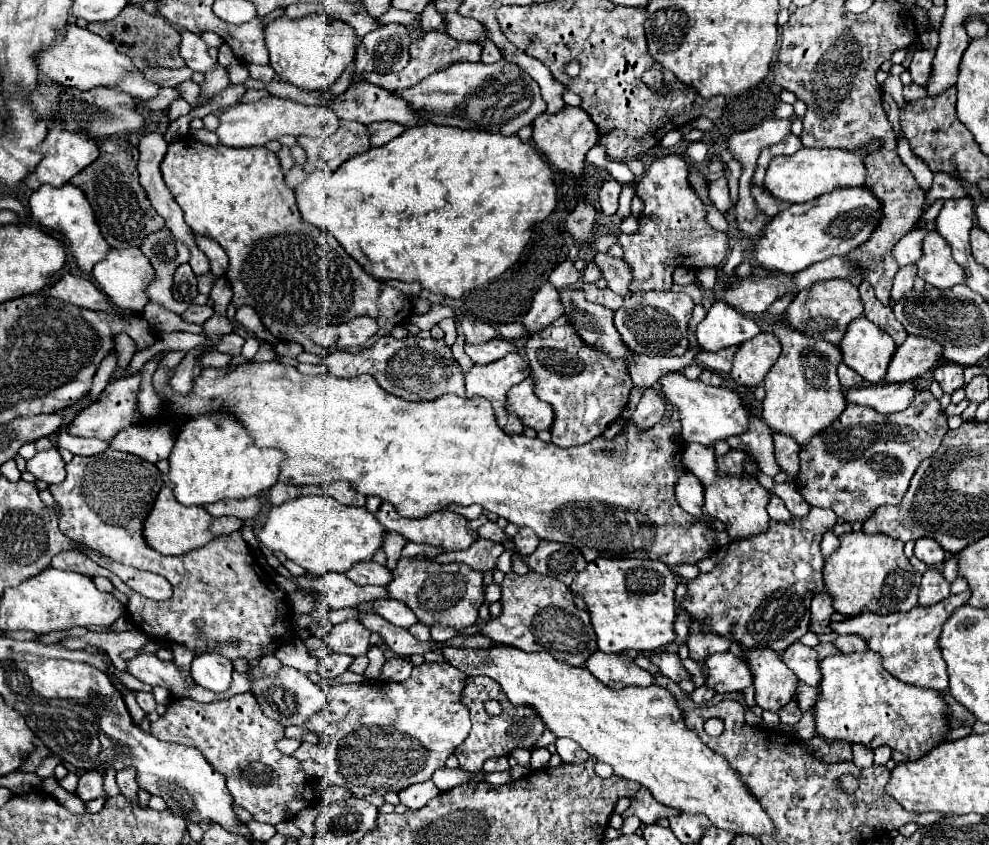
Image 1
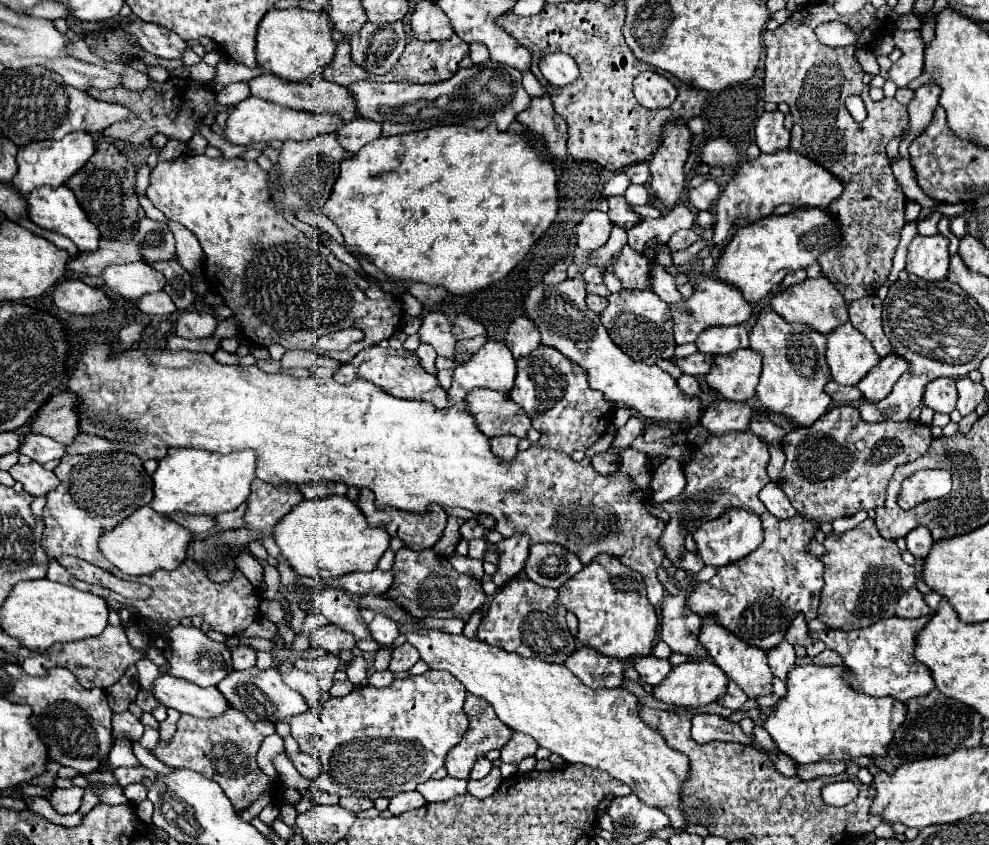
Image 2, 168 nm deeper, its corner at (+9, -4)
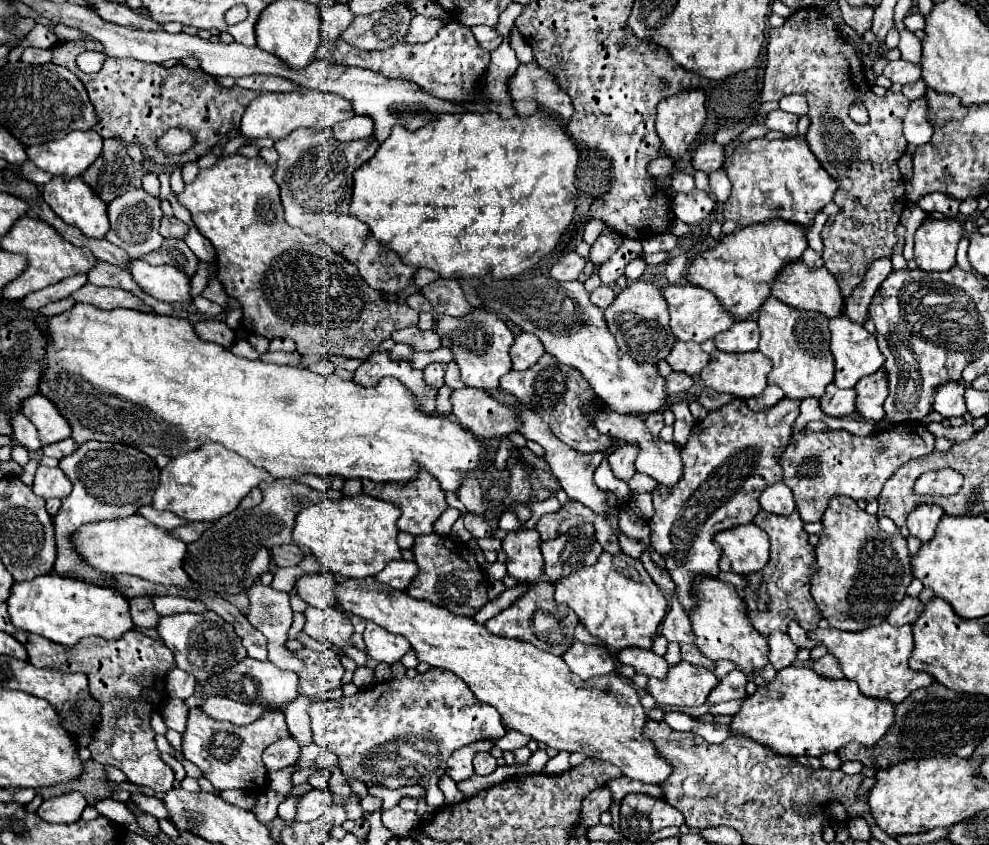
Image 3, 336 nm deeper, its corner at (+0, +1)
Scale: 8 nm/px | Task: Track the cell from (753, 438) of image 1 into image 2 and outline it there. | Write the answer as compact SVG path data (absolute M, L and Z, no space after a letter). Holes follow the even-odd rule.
M715 401L701 413L701 425L711 433L727 433L727 431L745 431L749 427L753 409L747 403L735 401Z

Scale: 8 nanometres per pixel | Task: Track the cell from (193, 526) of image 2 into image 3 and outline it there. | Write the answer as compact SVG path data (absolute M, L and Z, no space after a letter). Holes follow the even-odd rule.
M144 506L144 508L140 508L138 514L144 516L144 518L148 518L150 522L154 522L156 526L160 526L160 528L168 528L168 530L174 530L174 528L178 528L178 526L186 526L186 524L188 524L188 520L182 520L180 516L174 516L172 512L166 512L166 510L160 512L160 510L152 508L152 506Z

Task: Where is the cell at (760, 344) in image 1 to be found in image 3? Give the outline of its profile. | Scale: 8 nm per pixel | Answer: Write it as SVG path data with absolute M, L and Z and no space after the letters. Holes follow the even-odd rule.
M714 350L710 354L710 364L702 370L700 376L706 388L748 400L764 392L770 368L770 358L758 350L746 354L728 354Z

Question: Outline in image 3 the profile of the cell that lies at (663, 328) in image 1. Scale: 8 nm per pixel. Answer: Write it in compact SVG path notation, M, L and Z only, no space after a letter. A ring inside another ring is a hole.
M644 280L630 282L614 298L614 302L606 308L604 314L606 314L610 332L618 340L618 348L622 352L634 356L634 360L638 360L638 362L656 364L660 360L666 360L666 356L670 354L670 348L676 342L676 336L670 332L670 326L668 326L668 320L670 320L668 304L662 296L662 292L658 290L658 286L652 282L644 282Z

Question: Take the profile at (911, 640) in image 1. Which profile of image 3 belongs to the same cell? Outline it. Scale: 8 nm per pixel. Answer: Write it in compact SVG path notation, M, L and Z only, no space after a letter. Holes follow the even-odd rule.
M882 622L880 626L870 626L862 632L842 632L826 628L822 632L822 644L828 648L830 654L834 654L840 660L844 678L854 680L864 696L886 698L898 704L914 690L928 688L930 682L934 682L932 676L926 676L924 672L914 672L908 666L910 652L914 650L912 624L892 626L888 622Z

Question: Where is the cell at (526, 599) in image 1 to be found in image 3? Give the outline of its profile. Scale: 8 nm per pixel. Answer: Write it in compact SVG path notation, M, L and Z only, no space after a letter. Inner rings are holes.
M534 582L534 584L530 584L528 590L524 592L524 596L520 596L512 606L502 610L494 618L490 618L486 622L486 628L496 636L518 638L518 640L534 644L540 650L546 650L546 652L562 656L566 652L566 648L570 648L570 644L574 642L572 634L574 634L574 628L578 624L578 616L570 608L554 604L552 594L554 594L554 586L550 582ZM540 612L552 614L552 622L544 620L540 616Z

